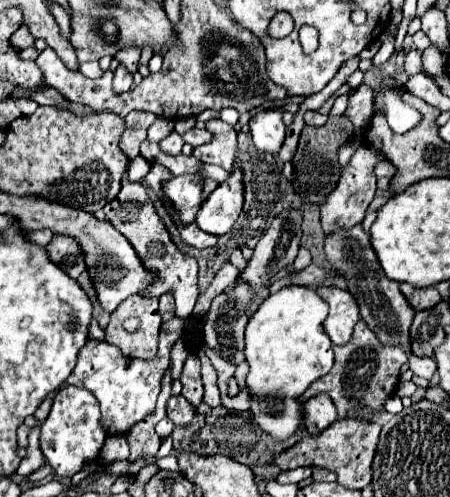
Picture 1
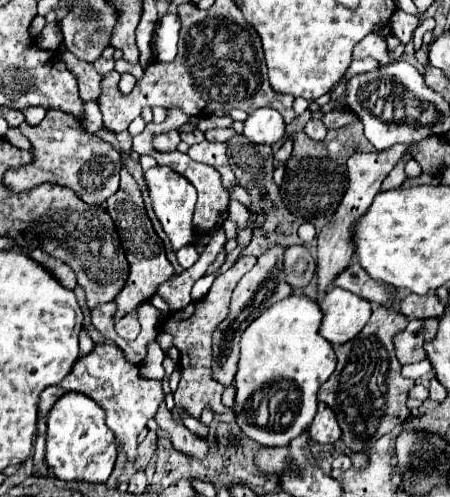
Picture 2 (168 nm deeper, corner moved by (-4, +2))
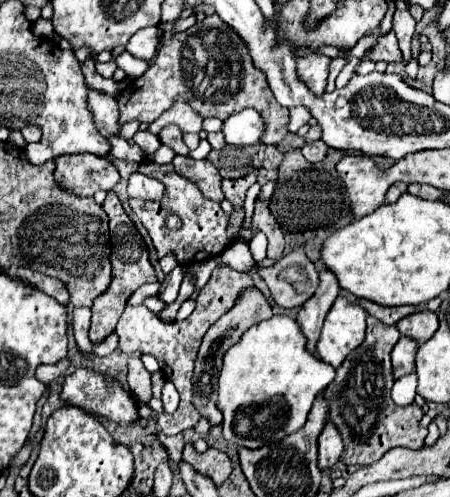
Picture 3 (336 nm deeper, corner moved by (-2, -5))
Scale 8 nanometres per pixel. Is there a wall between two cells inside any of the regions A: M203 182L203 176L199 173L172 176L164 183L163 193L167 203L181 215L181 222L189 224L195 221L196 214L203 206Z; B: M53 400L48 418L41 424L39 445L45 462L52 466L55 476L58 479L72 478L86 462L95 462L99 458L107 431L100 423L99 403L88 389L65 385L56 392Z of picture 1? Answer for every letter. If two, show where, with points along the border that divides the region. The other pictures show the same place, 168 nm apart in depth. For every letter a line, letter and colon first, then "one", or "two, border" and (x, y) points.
A: one
B: one

